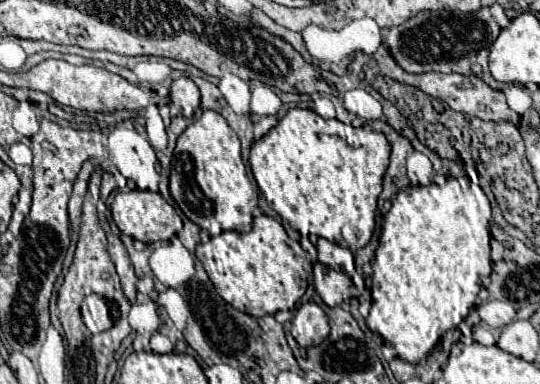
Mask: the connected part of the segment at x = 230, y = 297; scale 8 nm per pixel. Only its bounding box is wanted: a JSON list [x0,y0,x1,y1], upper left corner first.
[196,215,312,317]

